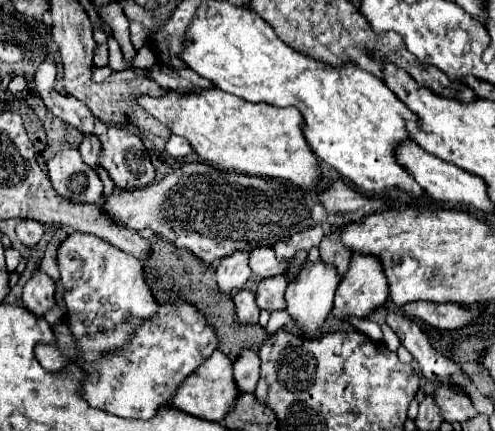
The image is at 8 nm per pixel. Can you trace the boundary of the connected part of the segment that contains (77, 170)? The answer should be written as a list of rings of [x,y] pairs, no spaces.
[[[61,149],[47,161],[53,189],[69,201],[93,203],[103,195],[103,183],[97,173],[81,159],[79,149]]]

